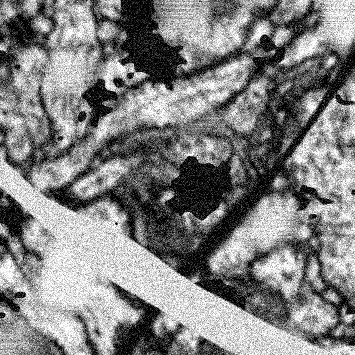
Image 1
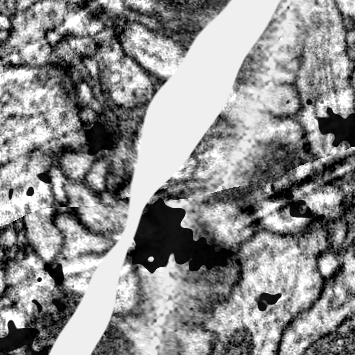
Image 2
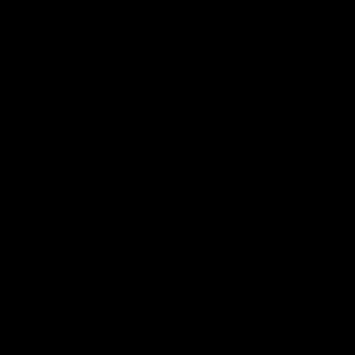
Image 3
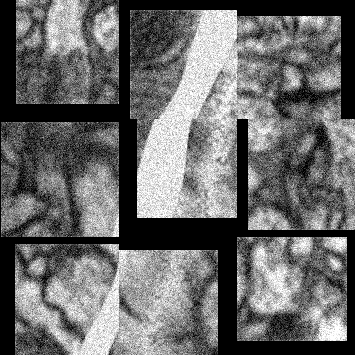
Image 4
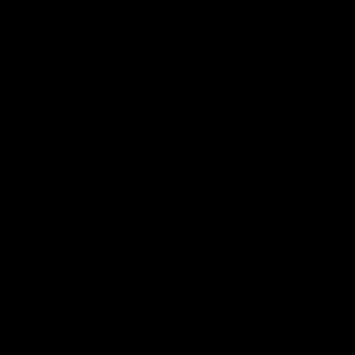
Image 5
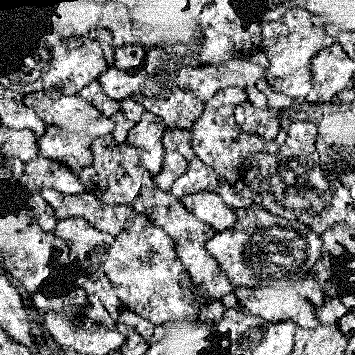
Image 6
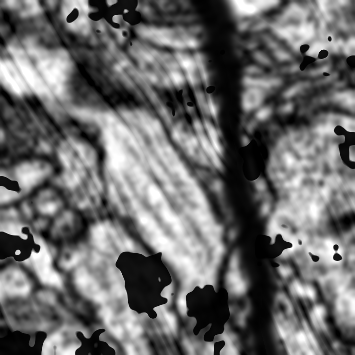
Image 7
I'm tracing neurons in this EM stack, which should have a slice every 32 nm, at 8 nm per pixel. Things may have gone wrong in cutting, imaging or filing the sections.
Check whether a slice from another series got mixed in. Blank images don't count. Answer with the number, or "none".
6

